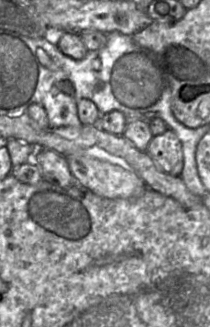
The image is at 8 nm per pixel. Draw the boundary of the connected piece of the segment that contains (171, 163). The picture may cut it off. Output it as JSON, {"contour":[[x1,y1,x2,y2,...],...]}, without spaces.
{"contour":[[167,129,150,140,147,150,157,165,166,173,179,176,183,169,182,142,172,129]]}

